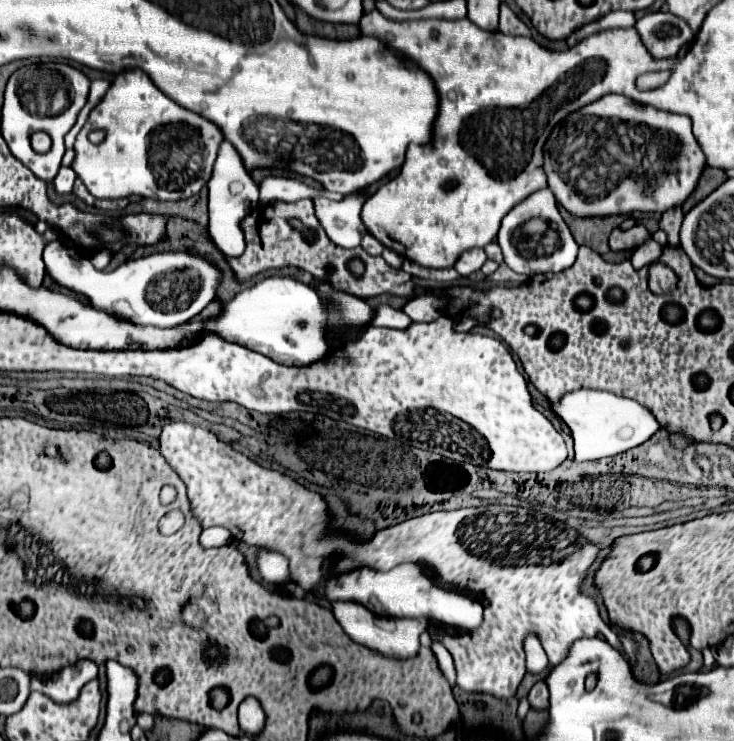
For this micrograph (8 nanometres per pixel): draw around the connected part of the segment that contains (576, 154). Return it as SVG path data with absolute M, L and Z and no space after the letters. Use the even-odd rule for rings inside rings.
M607 94L569 114L559 122L559 130L553 130L549 138L549 154L545 152L543 156L543 170L555 200L577 218L635 212L663 214L669 208L681 206L693 194L705 166L707 158L693 136L689 116L643 106L621 94Z

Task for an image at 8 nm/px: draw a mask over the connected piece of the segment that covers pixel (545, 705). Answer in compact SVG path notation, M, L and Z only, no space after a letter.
M543 680L537 682L531 688L527 700L529 700L529 704L531 704L533 710L549 710L549 690L547 690L547 686L545 686Z

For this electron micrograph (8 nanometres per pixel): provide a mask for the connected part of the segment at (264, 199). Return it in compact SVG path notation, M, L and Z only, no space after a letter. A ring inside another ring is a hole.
M265 178L261 182L261 204L269 204L271 200L281 200L281 202L297 202L303 198L326 197L331 200L339 201L343 196L337 193L329 192L325 189L313 190L305 186L299 180L291 178Z

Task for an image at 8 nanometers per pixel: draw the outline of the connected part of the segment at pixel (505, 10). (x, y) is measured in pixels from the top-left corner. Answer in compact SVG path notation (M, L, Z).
M503 2L501 4L501 20L499 20L499 32L511 34L511 36L531 36L529 26Z

